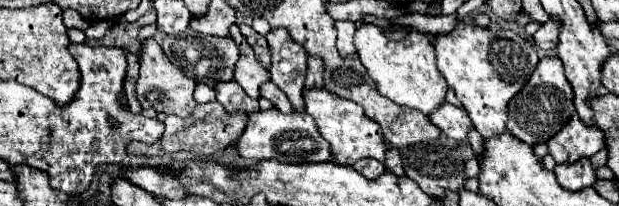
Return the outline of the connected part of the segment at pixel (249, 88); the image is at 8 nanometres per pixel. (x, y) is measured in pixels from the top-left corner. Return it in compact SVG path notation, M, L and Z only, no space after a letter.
M233 25L233 31L231 31L231 39L237 41L237 45L241 47L241 59L237 61L237 83L243 87L243 91L247 95L251 95L253 99L259 97L259 87L267 81L271 81L271 75L269 71L257 61L253 49L247 45L247 41L243 39L241 31L237 25Z

